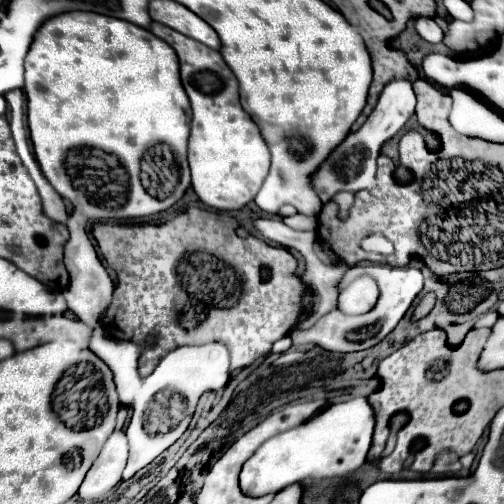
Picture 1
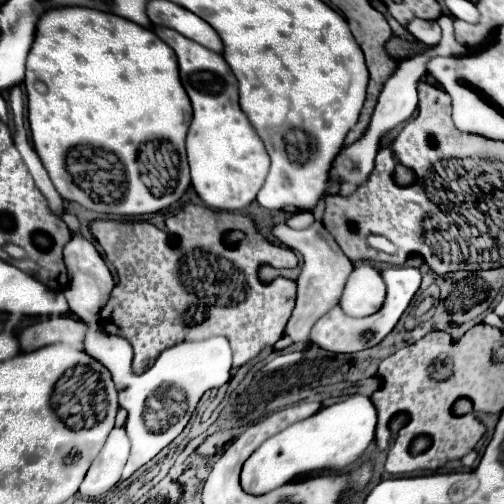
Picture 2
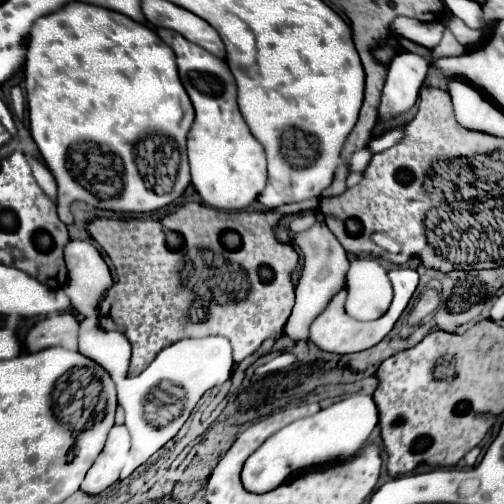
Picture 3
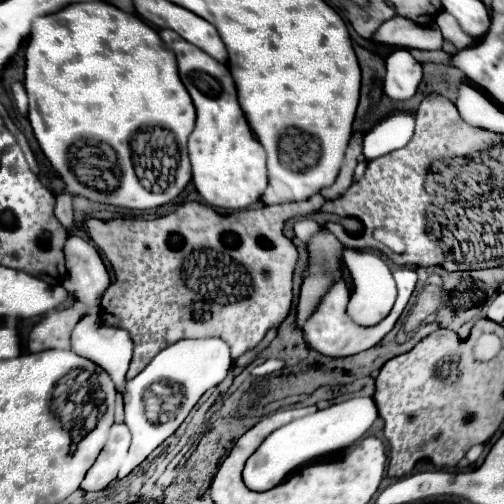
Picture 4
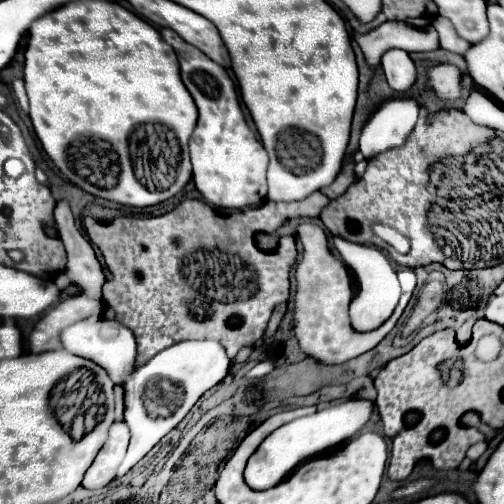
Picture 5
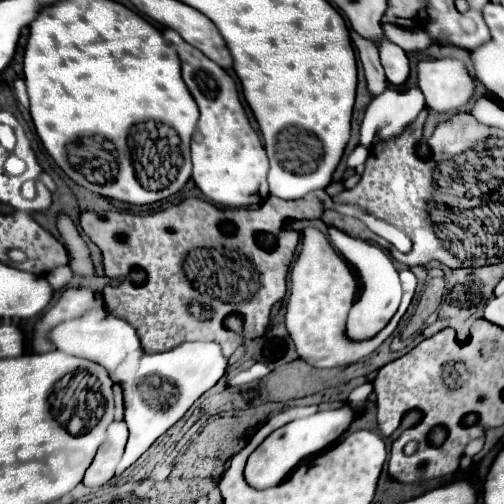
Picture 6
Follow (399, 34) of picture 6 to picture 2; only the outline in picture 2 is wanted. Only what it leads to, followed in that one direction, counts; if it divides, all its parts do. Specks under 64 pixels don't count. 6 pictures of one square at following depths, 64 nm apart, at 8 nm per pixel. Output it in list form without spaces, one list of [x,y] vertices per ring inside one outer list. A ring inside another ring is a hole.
[[[416,18],[406,28],[408,28],[408,32],[414,38],[418,38],[420,42],[424,42],[428,46],[436,46],[440,42],[440,26],[434,20],[420,20],[420,18]]]

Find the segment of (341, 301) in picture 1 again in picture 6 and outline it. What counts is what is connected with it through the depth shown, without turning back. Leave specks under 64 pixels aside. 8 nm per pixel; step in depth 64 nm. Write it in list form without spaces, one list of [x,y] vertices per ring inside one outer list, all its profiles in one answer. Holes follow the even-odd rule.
[[[330,228],[330,242],[334,244],[334,248],[342,254],[342,258],[356,270],[356,274],[360,276],[362,282],[362,292],[358,296],[358,300],[352,304],[350,314],[348,314],[348,322],[346,322],[346,334],[352,340],[366,340],[372,338],[376,332],[380,332],[388,320],[396,314],[396,308],[400,306],[400,298],[402,298],[402,288],[400,288],[400,280],[398,280],[398,272],[392,264],[392,260],[374,244],[368,244],[364,240],[356,240],[350,238],[348,234]]]

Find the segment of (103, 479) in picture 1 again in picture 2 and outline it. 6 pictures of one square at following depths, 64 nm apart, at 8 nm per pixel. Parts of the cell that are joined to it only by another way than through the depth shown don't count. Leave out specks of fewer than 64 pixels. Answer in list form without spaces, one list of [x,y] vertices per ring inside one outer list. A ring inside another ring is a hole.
[[[114,428],[104,448],[100,450],[98,458],[92,462],[84,482],[80,484],[78,494],[82,498],[96,498],[106,494],[120,480],[122,468],[128,460],[128,452],[130,452],[130,444],[128,444],[126,430]]]

